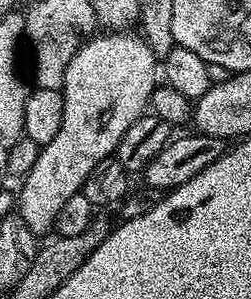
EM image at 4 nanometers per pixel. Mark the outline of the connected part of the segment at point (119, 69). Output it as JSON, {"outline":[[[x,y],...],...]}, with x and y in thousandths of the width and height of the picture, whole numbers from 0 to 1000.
{"outline":[[[386,110],[343,124],[319,144],[267,221],[239,298],[251,321],[251,415],[235,445],[219,468],[203,468],[203,482],[163,492],[139,535],[139,562],[124,562],[124,575],[108,575],[80,612],[88,622],[84,649],[76,635],[76,712],[108,763],[124,763],[124,776],[151,789],[175,789],[191,769],[215,766],[235,696],[251,696],[251,682],[287,649],[323,645],[327,615],[347,602],[347,589],[363,589],[363,562],[378,562],[394,535],[438,525],[462,505],[494,445],[598,365],[606,308],[633,284],[633,197],[558,110]]]}

